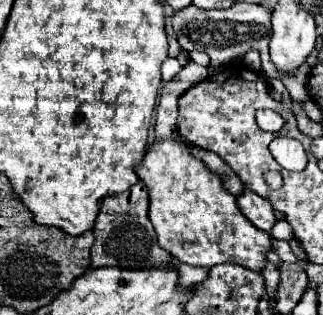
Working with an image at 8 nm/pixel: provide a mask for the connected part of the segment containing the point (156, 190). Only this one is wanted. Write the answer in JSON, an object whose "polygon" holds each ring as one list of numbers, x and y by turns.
{"polygon":[[173,135,171,139,155,139,139,165,137,177,149,191,149,219,159,237,159,245,181,263,207,267,231,261,251,271,263,271,271,237,259,233,237,207,237,199,223,189,221,177,203,167,189,151,189,143]]}

